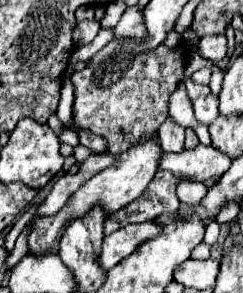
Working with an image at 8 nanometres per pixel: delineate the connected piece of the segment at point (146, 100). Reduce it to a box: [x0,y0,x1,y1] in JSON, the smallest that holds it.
[71,38,187,154]

